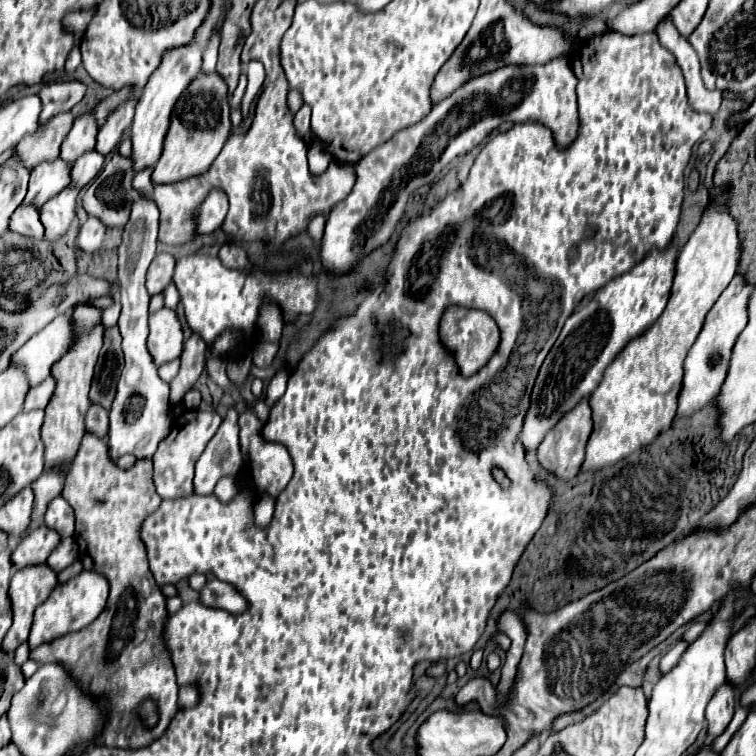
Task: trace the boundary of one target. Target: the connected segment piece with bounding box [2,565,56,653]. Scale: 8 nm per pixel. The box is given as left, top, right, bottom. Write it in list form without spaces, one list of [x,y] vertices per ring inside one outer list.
[[[48,565],[26,567],[14,573],[8,591],[14,621],[2,641],[2,651],[14,653],[18,645],[22,645],[28,639],[32,615],[36,607],[40,607],[46,601],[46,597],[54,587],[56,587],[56,573]]]

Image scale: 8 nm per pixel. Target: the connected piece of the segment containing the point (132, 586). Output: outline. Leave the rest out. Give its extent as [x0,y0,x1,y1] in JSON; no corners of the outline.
[30,433,178,749]

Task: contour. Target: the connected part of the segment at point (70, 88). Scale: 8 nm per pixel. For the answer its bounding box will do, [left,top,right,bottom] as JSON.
[38,81,86,123]

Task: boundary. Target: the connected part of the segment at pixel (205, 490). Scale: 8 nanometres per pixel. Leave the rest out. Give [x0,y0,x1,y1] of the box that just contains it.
[194,410,242,495]

